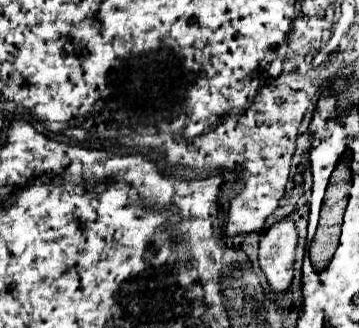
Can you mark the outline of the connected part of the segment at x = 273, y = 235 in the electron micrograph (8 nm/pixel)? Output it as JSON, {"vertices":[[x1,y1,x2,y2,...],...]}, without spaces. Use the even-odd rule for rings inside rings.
{"vertices":[[283,219,275,223,259,245,259,265,267,277,269,287,279,295,285,293,293,279,297,231,293,221]]}

